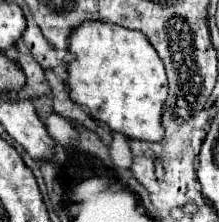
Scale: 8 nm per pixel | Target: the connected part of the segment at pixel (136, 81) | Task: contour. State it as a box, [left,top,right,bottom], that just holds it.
[68,22,168,142]

